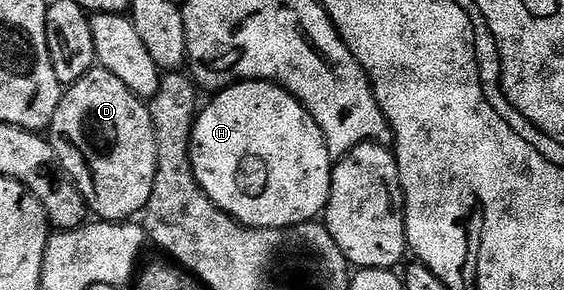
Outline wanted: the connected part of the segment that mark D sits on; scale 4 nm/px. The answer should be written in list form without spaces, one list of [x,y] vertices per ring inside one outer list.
[[[96,65],[85,73],[85,77],[81,77],[81,81],[70,84],[70,86],[64,90],[63,100],[57,105],[57,113],[53,117],[49,128],[49,142],[51,148],[57,153],[59,163],[63,166],[63,172],[75,182],[77,189],[83,194],[83,200],[87,203],[88,212],[90,212],[96,220],[122,223],[130,220],[132,217],[138,216],[140,212],[146,208],[149,197],[153,193],[153,181],[157,173],[157,141],[155,140],[155,130],[153,129],[153,121],[151,120],[150,106],[148,106],[144,100],[138,99],[137,96],[127,88],[125,81],[119,80],[118,77],[113,77],[113,73],[109,73],[103,67]]]

